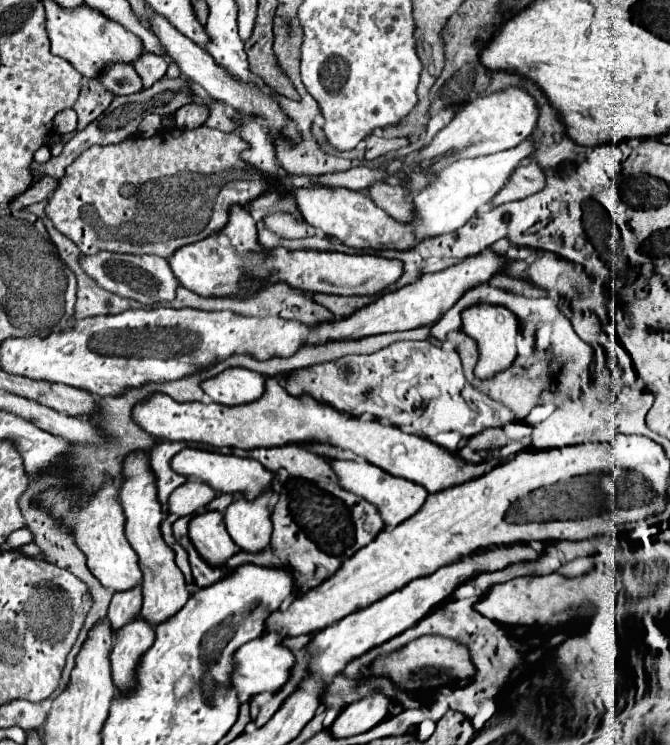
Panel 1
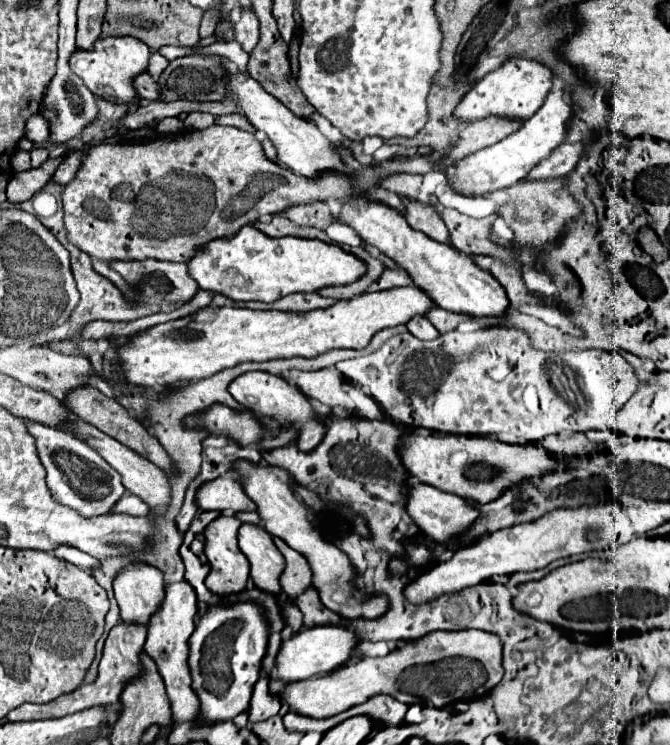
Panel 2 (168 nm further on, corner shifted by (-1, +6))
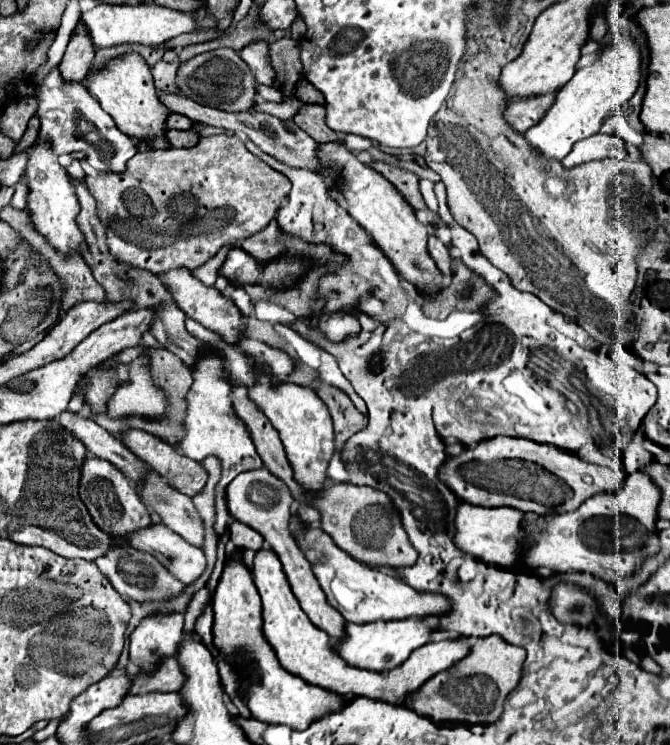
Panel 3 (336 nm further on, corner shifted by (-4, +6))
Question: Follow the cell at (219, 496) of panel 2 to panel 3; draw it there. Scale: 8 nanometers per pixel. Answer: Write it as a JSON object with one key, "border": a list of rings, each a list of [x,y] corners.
{"border":[[[258,468],[258,470],[248,470],[248,472],[242,472],[234,478],[234,482],[228,486],[228,508],[230,508],[230,514],[254,528],[258,534],[262,534],[264,542],[272,548],[272,552],[278,556],[278,560],[282,562],[282,570],[288,578],[288,584],[290,584],[290,590],[292,594],[298,598],[300,602],[300,608],[306,612],[306,616],[310,618],[310,622],[314,622],[316,628],[324,630],[328,636],[332,636],[334,640],[340,640],[342,638],[342,628],[346,626],[346,622],[342,620],[340,612],[334,610],[328,600],[326,600],[326,594],[322,592],[314,572],[312,572],[312,566],[310,562],[306,562],[306,556],[304,552],[298,548],[298,542],[296,542],[296,536],[294,532],[290,530],[290,518],[292,518],[292,504],[294,504],[294,498],[290,494],[290,490],[284,486],[282,480],[274,478],[272,472],[268,468]]]}

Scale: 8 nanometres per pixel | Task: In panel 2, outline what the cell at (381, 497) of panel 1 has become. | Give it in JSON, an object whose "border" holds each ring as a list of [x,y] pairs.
{"border":[[[405,482],[401,486],[401,496],[405,498],[405,508],[407,508],[407,514],[411,516],[411,520],[419,526],[419,530],[425,536],[429,536],[435,542],[443,542],[443,540],[449,540],[451,536],[459,536],[459,532],[463,532],[467,528],[467,524],[471,524],[479,516],[479,512],[475,512],[475,508],[471,508],[463,498],[441,492],[433,486],[421,484],[421,482],[417,482],[417,484]]]}

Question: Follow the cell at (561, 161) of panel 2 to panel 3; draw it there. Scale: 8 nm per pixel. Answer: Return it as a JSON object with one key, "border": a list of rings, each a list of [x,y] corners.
{"border":[[[594,134],[588,136],[586,140],[580,140],[570,156],[566,156],[562,160],[562,164],[566,166],[576,166],[582,162],[590,162],[590,160],[602,160],[602,158],[616,158],[616,160],[624,160],[626,158],[626,144],[620,136],[616,134]]]}

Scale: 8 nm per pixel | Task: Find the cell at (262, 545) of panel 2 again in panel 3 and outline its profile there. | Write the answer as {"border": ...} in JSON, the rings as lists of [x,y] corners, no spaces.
{"border":[[[258,550],[254,558],[254,584],[258,588],[258,594],[262,598],[262,618],[264,618],[264,636],[274,648],[282,668],[288,672],[300,676],[308,684],[326,688],[330,692],[342,694],[344,698],[350,696],[366,696],[370,700],[390,700],[390,704],[406,704],[408,696],[418,692],[418,688],[430,680],[430,676],[436,676],[438,672],[444,672],[446,668],[454,666],[456,662],[464,660],[470,654],[470,644],[464,640],[442,640],[442,642],[430,642],[420,646],[410,654],[406,662],[392,670],[382,672],[370,672],[362,668],[354,668],[338,656],[334,650],[330,636],[322,630],[318,630],[308,616],[302,612],[298,600],[290,592],[290,584],[286,580],[286,574],[282,572],[282,564],[278,562],[278,556],[272,550]]]}

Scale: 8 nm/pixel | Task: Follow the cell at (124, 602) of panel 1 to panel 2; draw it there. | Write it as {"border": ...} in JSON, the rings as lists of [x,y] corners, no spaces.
{"border":[[[119,622],[117,626],[113,626],[107,634],[105,646],[103,646],[103,656],[99,662],[99,676],[91,686],[79,686],[75,692],[63,694],[61,698],[55,698],[47,704],[21,704],[19,708],[13,708],[7,714],[9,722],[19,722],[19,720],[43,720],[43,718],[61,718],[91,706],[99,706],[99,704],[113,704],[119,698],[119,692],[123,690],[123,686],[135,678],[139,674],[139,652],[143,650],[145,644],[145,636],[147,636],[147,626],[145,624],[127,624],[127,622]]]}

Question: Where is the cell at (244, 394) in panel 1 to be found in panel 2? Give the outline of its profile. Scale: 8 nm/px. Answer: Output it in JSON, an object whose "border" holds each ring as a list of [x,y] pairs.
{"border":[[[245,372],[241,376],[237,376],[231,384],[229,384],[229,394],[241,404],[241,406],[247,406],[255,412],[259,412],[261,416],[271,416],[275,418],[279,424],[285,424],[285,426],[293,426],[297,430],[297,444],[299,444],[299,450],[303,452],[309,452],[313,450],[323,434],[325,434],[325,426],[321,424],[321,420],[317,420],[317,414],[313,412],[311,404],[307,402],[305,394],[289,384],[283,376],[273,376],[269,372]]]}

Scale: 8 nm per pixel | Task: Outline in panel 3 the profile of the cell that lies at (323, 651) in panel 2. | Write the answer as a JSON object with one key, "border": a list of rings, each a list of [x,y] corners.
{"border":[[[380,620],[380,622],[368,622],[368,624],[346,624],[346,638],[340,640],[336,646],[338,654],[352,666],[356,668],[366,668],[366,670],[390,670],[396,664],[402,664],[412,650],[432,642],[432,634],[438,630],[438,622],[432,620]]]}

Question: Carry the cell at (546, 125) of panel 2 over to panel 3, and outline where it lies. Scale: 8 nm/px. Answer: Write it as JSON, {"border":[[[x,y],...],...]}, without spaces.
{"border":[[[626,32],[618,34],[614,40],[614,46],[606,46],[590,66],[578,68],[572,80],[566,84],[566,88],[558,92],[546,116],[538,124],[534,124],[530,130],[526,130],[524,136],[528,144],[546,158],[562,160],[578,140],[598,134],[606,114],[612,108],[626,104],[634,96],[642,78],[640,68],[642,68],[640,46],[630,34]]]}

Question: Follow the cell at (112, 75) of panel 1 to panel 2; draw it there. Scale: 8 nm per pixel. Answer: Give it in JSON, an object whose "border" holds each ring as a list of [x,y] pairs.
{"border":[[[141,72],[139,76],[135,76],[133,88],[141,100],[157,100],[159,98],[159,86],[147,72]]]}

